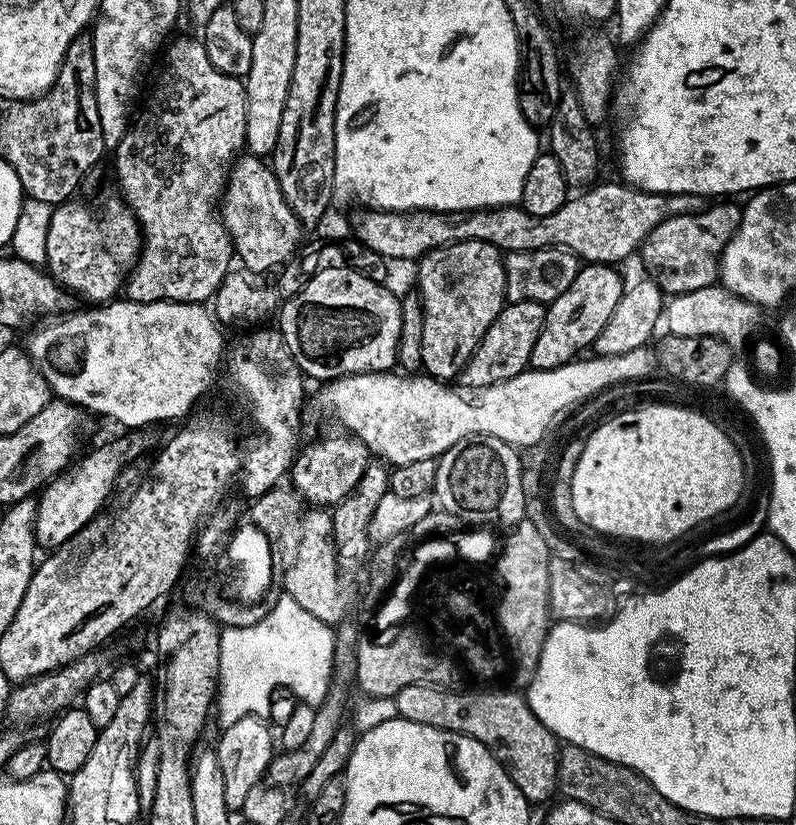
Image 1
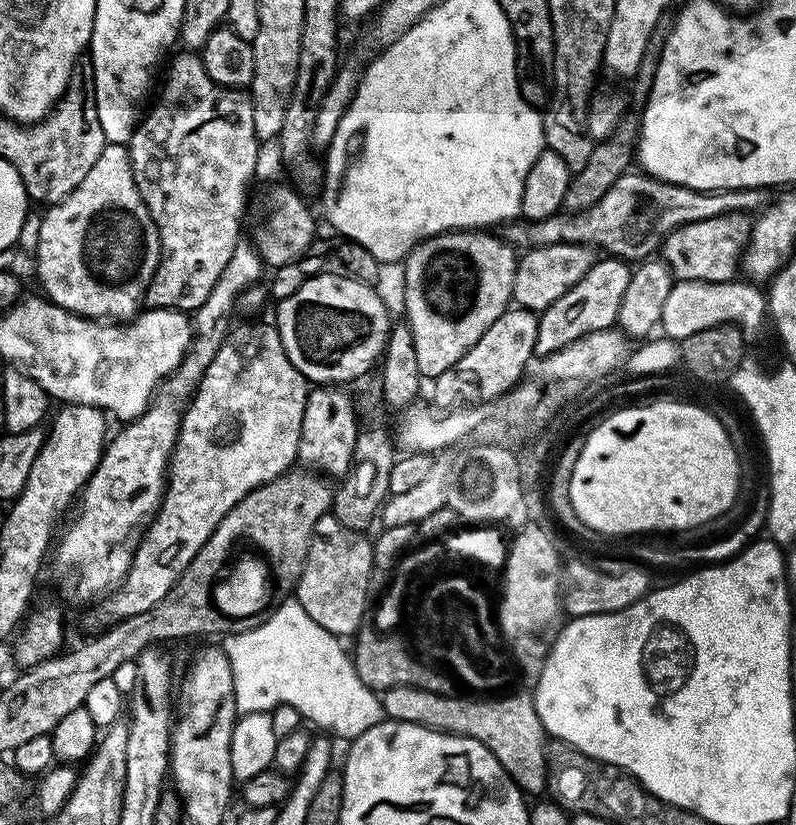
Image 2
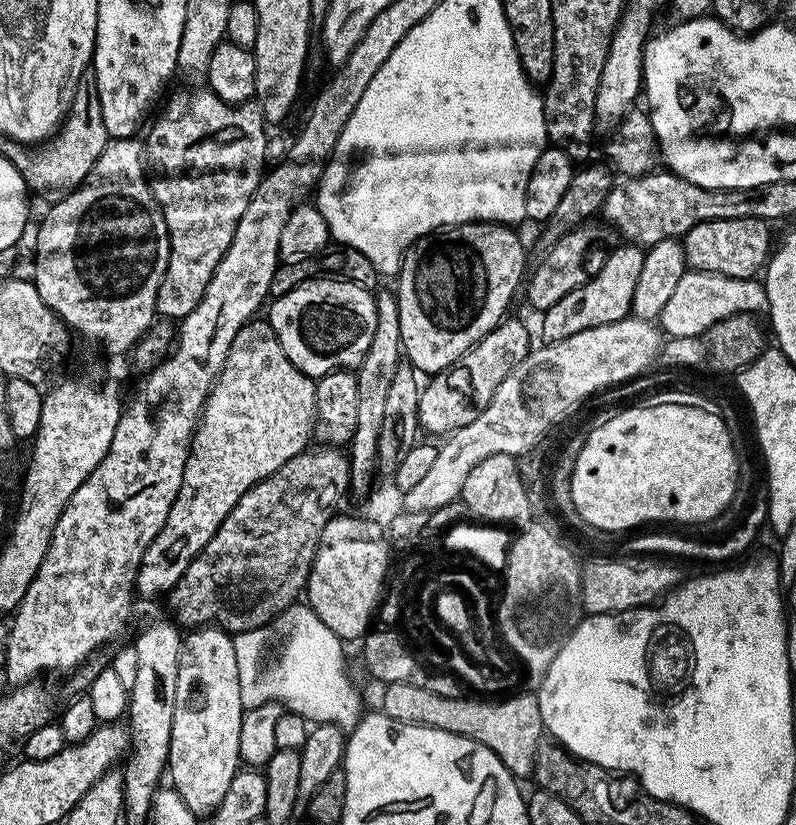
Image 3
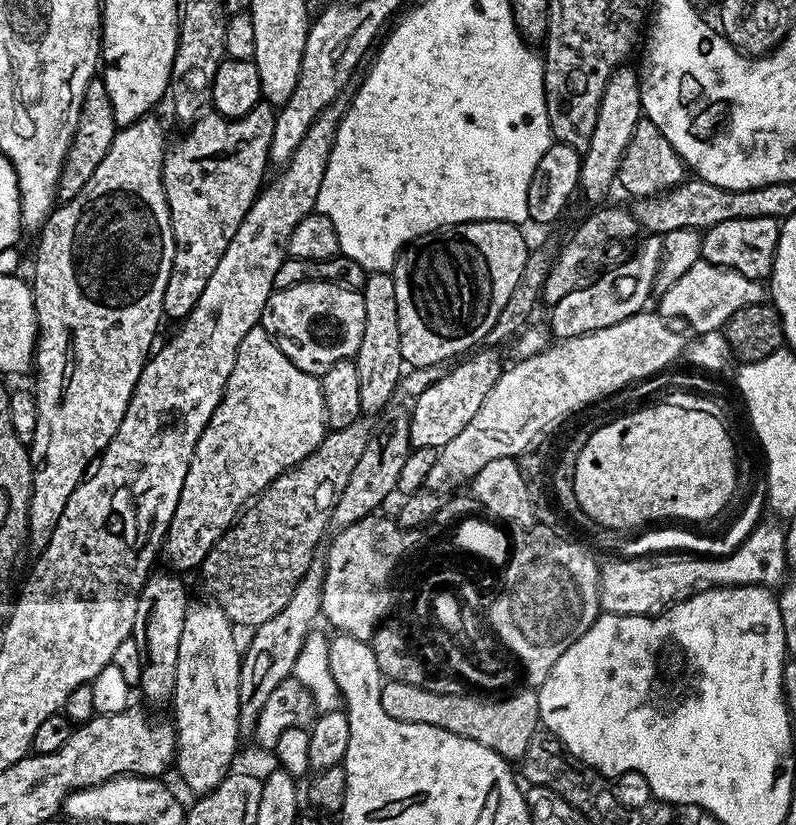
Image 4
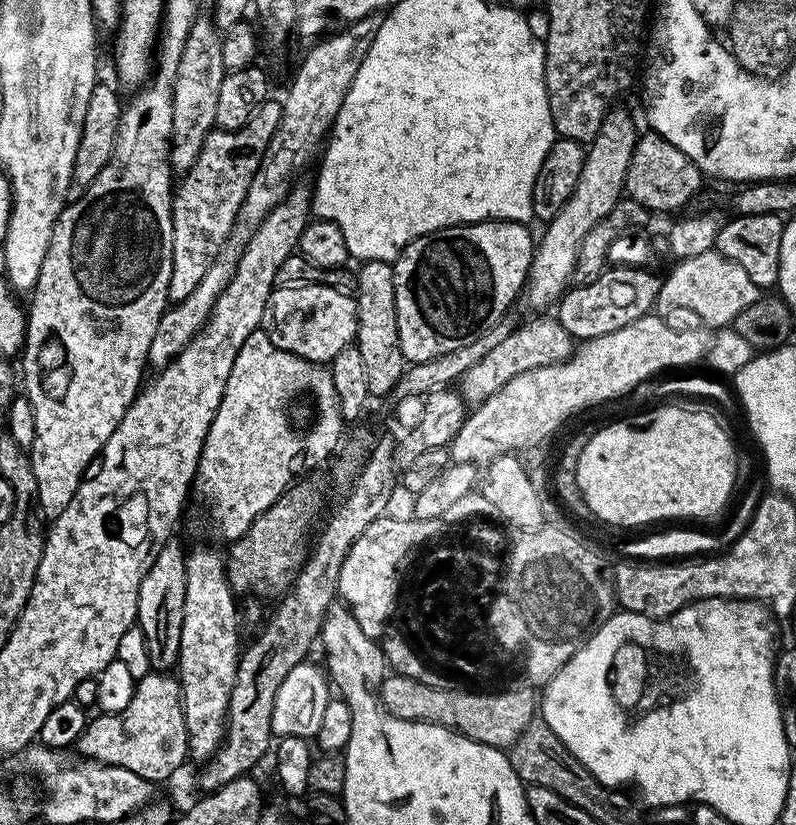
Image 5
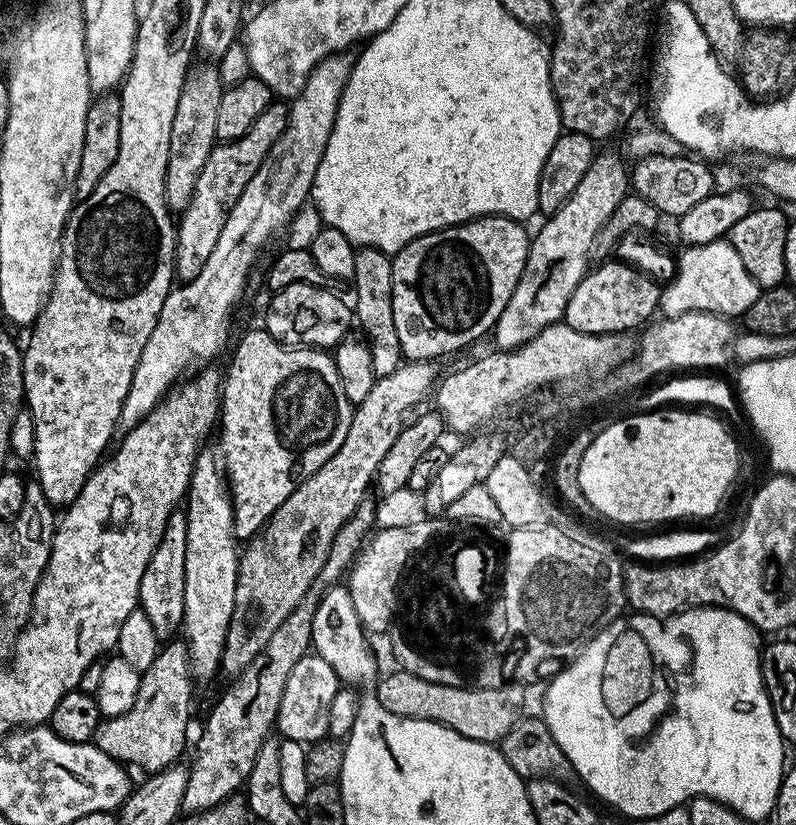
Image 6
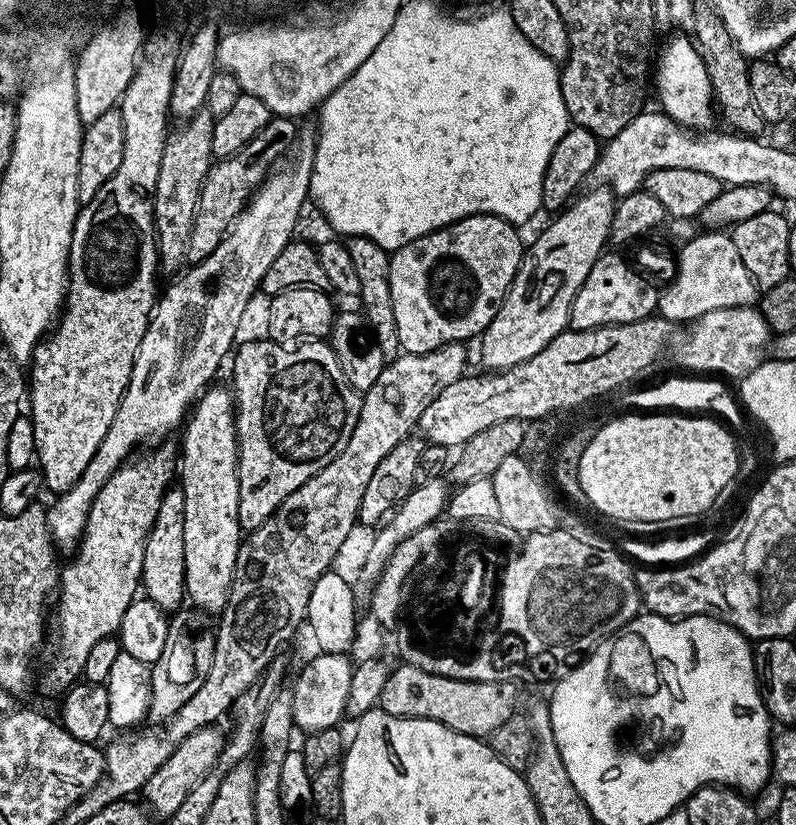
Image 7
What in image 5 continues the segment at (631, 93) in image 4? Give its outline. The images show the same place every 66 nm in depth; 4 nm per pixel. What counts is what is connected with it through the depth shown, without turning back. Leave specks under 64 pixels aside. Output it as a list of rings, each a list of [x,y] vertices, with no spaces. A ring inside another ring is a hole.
[[[621,106],[613,107],[606,114],[598,134],[592,143],[587,145],[582,162],[582,174],[578,178],[578,186],[574,186],[574,194],[562,206],[562,210],[553,220],[547,221],[544,237],[539,237],[532,253],[532,266],[528,271],[528,279],[522,289],[522,300],[532,310],[548,310],[563,297],[576,270],[576,260],[580,256],[580,245],[586,234],[598,221],[606,218],[617,203],[625,195],[624,183],[626,170],[630,170],[630,158],[634,154],[634,146],[638,139],[636,124],[632,116]]]

